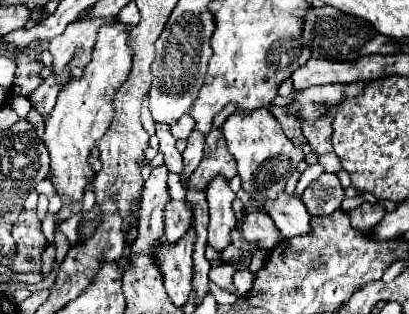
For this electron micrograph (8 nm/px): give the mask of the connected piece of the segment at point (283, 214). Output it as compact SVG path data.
M281 192L277 202L265 202L267 214L273 218L283 238L293 238L311 232L311 216L301 198Z

